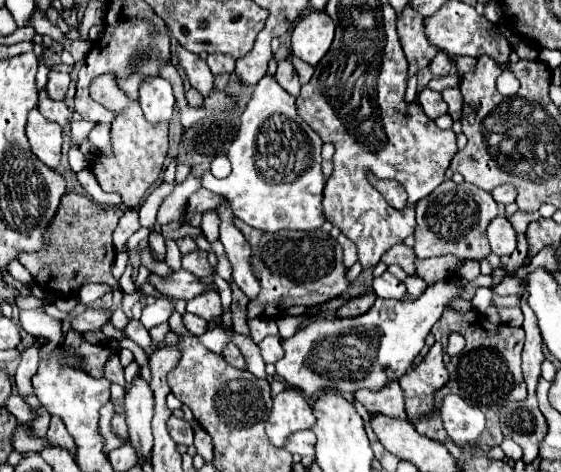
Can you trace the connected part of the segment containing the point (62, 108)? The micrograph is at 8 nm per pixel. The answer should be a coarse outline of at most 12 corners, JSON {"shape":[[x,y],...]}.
{"shape":[[39,90],[37,108],[47,120],[57,122],[71,138],[73,110],[63,100],[51,100]]}

